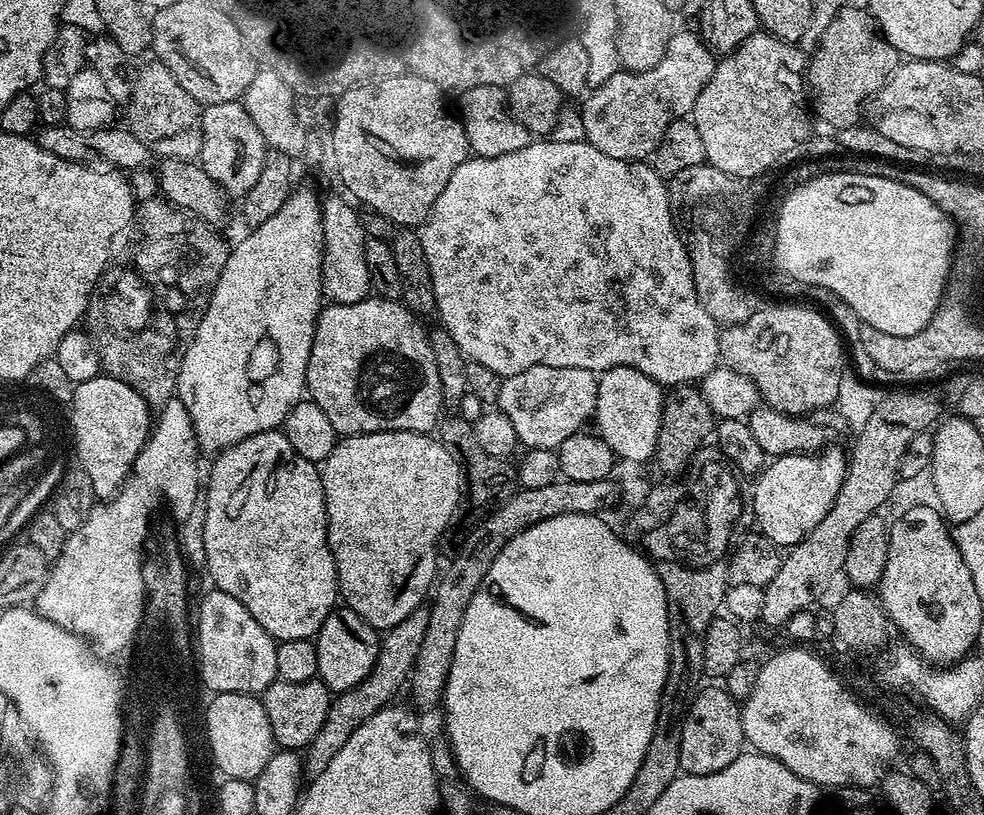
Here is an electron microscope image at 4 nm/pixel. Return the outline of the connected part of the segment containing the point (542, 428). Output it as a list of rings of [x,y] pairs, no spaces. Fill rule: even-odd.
[[[530,366],[522,374],[506,376],[500,382],[498,411],[510,418],[520,442],[529,448],[559,449],[566,438],[581,431],[596,415],[598,376],[590,370],[562,366]]]

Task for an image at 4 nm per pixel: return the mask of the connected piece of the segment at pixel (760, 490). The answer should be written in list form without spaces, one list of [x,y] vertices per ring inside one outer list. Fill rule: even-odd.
[[[837,446],[818,452],[793,452],[775,457],[755,477],[756,489],[752,492],[752,512],[756,515],[755,527],[781,549],[797,544],[834,506],[838,490],[842,490],[844,476],[848,473],[848,456]]]

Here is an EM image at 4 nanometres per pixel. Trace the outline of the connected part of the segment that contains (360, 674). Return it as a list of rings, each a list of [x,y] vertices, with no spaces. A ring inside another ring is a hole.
[[[337,606],[322,622],[320,633],[314,637],[318,654],[318,670],[316,675],[328,687],[328,691],[339,694],[358,686],[370,674],[374,662],[378,658],[381,633],[371,628],[358,614],[354,614],[346,606]]]

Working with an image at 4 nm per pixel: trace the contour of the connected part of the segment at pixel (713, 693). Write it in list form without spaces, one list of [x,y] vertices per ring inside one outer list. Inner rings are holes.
[[[706,686],[697,693],[687,718],[682,723],[680,769],[685,775],[705,776],[717,773],[740,756],[746,742],[740,709],[739,703],[722,686]]]

